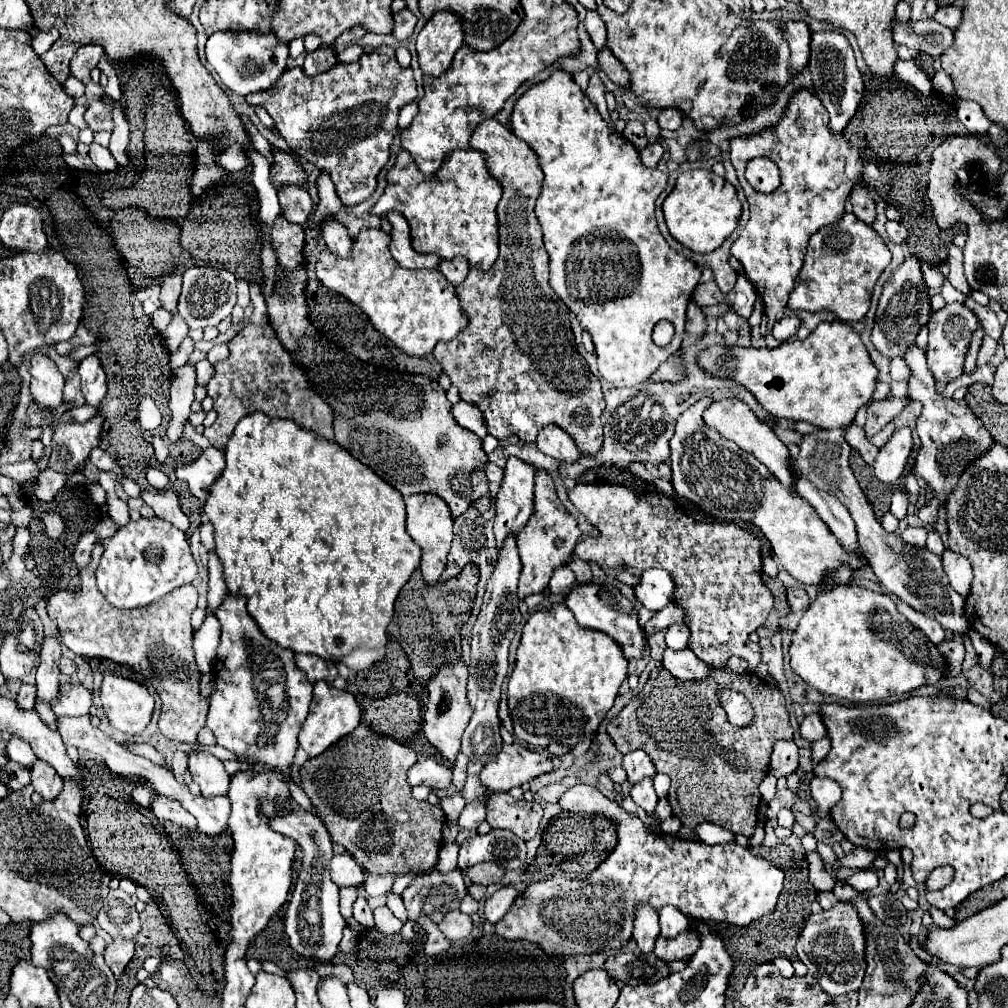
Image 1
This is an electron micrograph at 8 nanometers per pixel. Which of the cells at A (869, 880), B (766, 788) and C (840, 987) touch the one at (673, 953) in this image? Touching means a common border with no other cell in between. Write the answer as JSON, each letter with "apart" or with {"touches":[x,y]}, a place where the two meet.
{"A":"apart","B":"apart","C":"apart"}

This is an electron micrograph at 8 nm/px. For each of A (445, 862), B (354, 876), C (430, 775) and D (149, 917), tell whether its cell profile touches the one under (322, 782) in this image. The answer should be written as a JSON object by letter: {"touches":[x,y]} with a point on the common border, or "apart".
{"A":{"touches":[437,858]},"B":{"touches":[355,859]},"C":{"touches":[406,775]},"D":"apart"}

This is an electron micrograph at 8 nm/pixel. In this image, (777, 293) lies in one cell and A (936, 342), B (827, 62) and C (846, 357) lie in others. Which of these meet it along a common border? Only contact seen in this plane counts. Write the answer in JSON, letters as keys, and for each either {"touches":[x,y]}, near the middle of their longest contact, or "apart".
{"A":"apart","B":{"touches":[826,112]},"C":{"touches":[813,330]}}

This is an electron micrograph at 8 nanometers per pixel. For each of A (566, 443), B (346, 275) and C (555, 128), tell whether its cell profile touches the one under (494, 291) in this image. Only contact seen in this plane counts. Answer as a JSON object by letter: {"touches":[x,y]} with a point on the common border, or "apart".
{"A":{"touches":[564,432]},"B":{"touches":[463,328]},"C":{"touches":[538,217]}}

